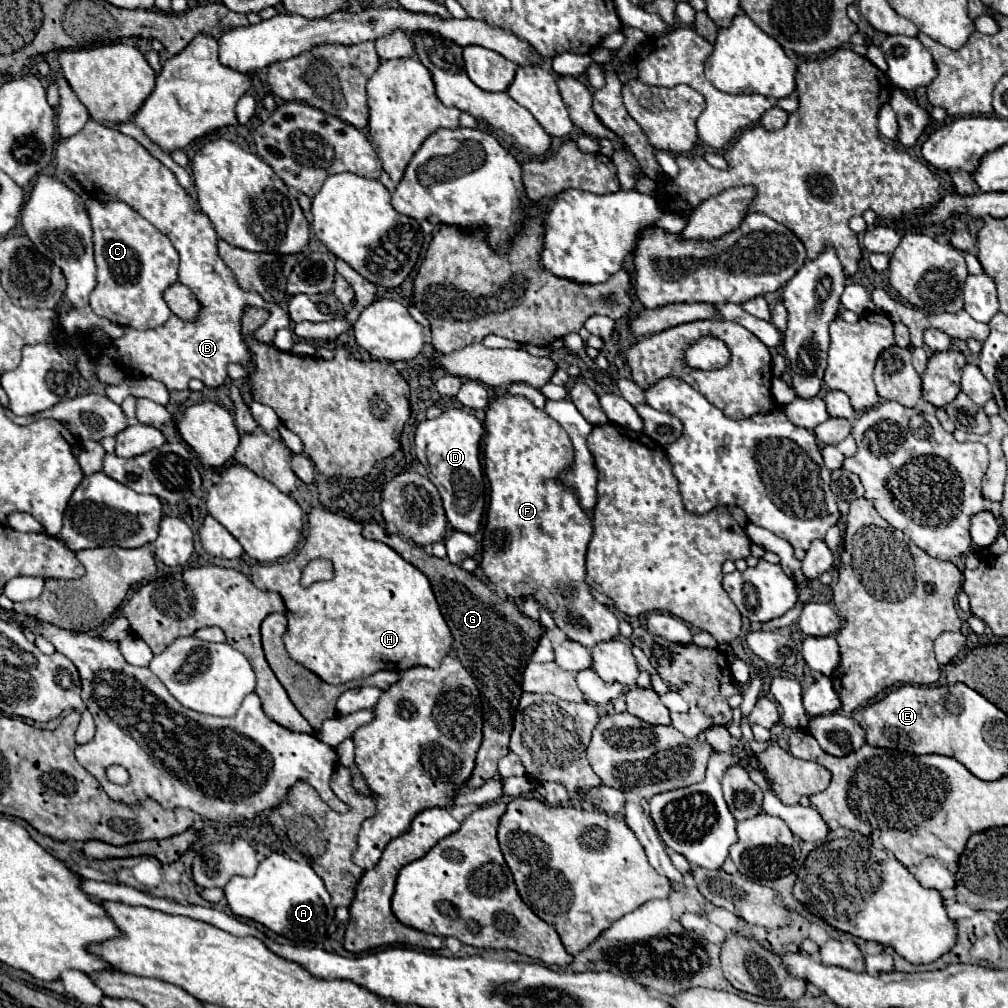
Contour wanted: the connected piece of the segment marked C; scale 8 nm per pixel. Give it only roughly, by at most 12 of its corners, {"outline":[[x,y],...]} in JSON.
{"outline":[[120,201],[88,203],[90,307],[148,329],[172,311],[170,239]]}

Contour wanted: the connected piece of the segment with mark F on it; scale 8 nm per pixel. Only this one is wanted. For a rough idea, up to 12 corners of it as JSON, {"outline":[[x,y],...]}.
{"outline":[[524,397],[486,411],[482,567],[534,595],[636,685],[618,617],[586,585],[592,523],[558,473],[564,429]]}

